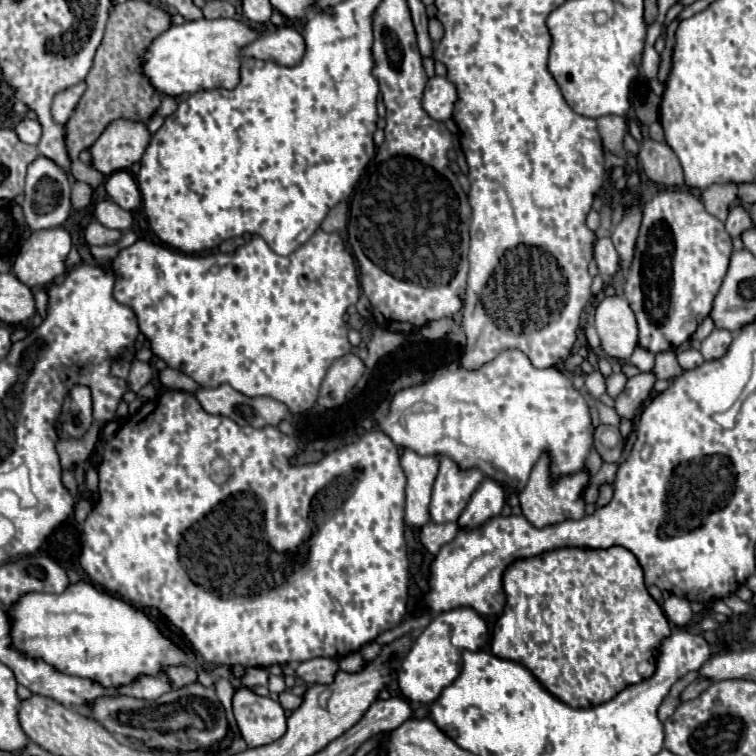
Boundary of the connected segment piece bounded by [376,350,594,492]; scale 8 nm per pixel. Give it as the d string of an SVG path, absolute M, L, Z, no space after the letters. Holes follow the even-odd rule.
M504 350L502 354L498 354L498 358L494 358L494 362L488 362L480 370L456 368L444 374L436 374L432 380L420 386L400 390L392 398L390 412L378 418L376 424L386 436L390 436L390 440L396 446L410 448L426 456L446 454L454 462L458 462L462 468L476 466L486 476L502 484L508 484L518 492L526 486L530 470L542 452L548 452L552 458L554 478L582 470L586 456L590 452L592 434L594 434L588 402L576 388L572 388L572 380L564 376L564 372L558 368L546 368L546 370L534 368L526 358L526 354L522 354L520 350ZM418 402L432 404L434 410L412 412L404 416L404 412Z

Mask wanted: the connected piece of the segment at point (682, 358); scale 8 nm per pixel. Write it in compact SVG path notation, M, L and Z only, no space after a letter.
M688 348L688 350L682 350L678 354L678 364L682 366L682 370L692 370L692 368L698 368L700 364L704 362L702 354L694 348Z

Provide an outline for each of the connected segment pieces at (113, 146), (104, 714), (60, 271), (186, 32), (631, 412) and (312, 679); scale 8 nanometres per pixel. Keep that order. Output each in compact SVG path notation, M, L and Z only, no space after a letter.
M114 120L90 148L94 168L106 176L116 170L128 170L142 158L148 142L150 134L144 124Z
M198 682L182 686L154 702L142 702L136 698L98 698L94 702L90 716L102 722L102 726L118 736L142 738L154 748L164 750L190 750L190 746L212 746L226 736L228 724L220 700L214 688L206 688Z
M64 228L34 232L30 236L30 240L22 246L22 250L20 250L20 254L18 254L16 262L14 262L14 274L18 276L20 282L24 282L30 288L50 284L52 280L56 280L58 276L64 276L68 272L66 258L70 254L70 250L72 250L72 238Z
M218 18L218 20L192 20L180 26L170 26L166 32L156 36L152 44L142 54L142 76L164 96L178 98L182 94L194 94L200 90L212 90L214 86L234 88L240 78L240 58L238 50L256 38L250 26L238 20Z
M644 372L644 374L628 378L626 388L616 398L616 412L622 420L634 420L636 410L650 396L654 382L656 382L656 378L652 372Z
M314 658L310 662L302 662L296 668L296 676L300 676L306 684L330 684L338 672L338 660L334 658Z

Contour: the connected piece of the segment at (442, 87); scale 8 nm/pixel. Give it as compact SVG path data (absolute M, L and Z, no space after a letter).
M434 76L428 80L428 86L424 90L424 100L422 106L424 110L434 118L434 120L448 120L452 118L454 104L458 100L458 90L456 86L442 76Z

